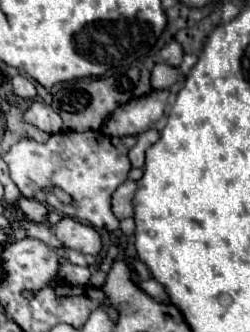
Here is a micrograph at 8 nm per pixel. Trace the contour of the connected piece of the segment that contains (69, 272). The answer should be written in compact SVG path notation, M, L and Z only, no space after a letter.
M65 263L61 265L59 269L59 277L71 285L87 285L89 283L89 277L91 277L91 271L87 267L79 267L79 265L73 265L73 263Z

